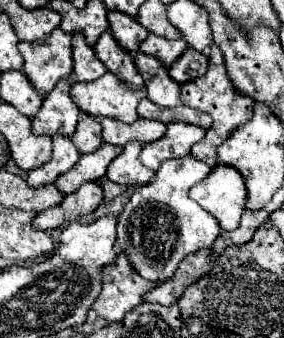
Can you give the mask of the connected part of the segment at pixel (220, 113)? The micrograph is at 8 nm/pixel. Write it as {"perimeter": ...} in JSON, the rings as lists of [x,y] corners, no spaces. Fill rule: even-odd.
{"perimeter":[[[215,42],[209,46],[209,68],[207,68],[207,72],[203,76],[199,76],[197,80],[189,80],[189,82],[181,84],[181,98],[183,98],[185,106],[203,110],[213,118],[213,124],[207,130],[205,138],[201,142],[193,144],[193,148],[191,148],[193,156],[197,160],[203,160],[205,164],[209,164],[213,168],[217,164],[217,146],[223,144],[239,124],[245,124],[245,122],[249,122],[253,118],[253,104],[255,102],[253,102],[253,98],[243,96],[243,94],[239,94],[235,90],[235,86],[229,80],[227,70],[225,70],[223,52],[221,52],[221,48],[217,48]]]}

